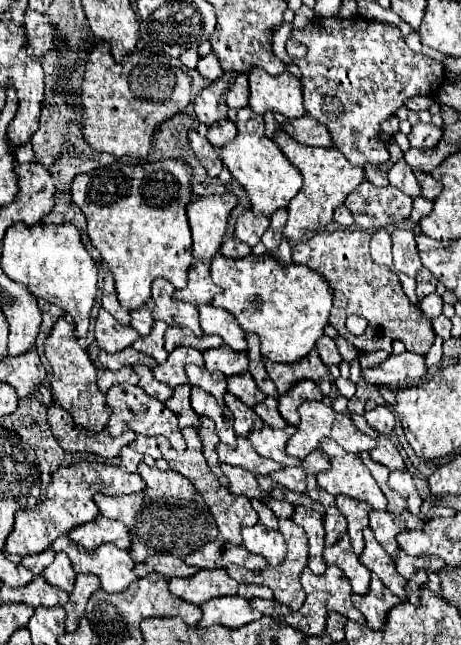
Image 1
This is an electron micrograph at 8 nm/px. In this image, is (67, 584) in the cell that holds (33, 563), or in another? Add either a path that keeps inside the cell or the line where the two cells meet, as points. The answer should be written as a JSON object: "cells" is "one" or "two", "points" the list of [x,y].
{"cells":"two","points":[[42,575],[42,570],[44,570],[44,568],[47,568],[54,561],[54,558],[57,554]]}

